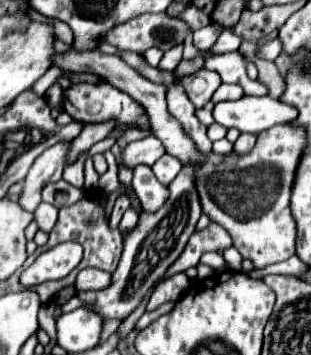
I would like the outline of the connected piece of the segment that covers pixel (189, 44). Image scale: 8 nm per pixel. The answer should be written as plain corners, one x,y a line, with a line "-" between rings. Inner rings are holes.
189,28
188,34
184,40
184,60
193,60
200,53
200,51
193,45
193,32
193,29

